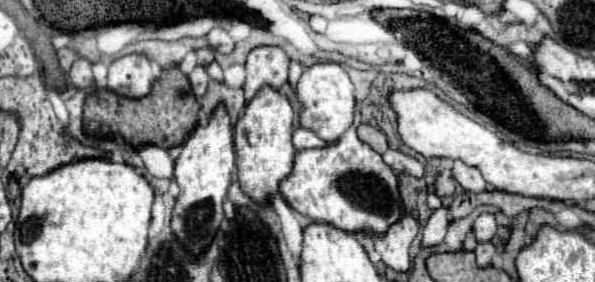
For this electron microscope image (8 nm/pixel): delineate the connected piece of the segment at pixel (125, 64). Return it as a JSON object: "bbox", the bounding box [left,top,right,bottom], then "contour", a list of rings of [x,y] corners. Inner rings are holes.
{"bbox":[109,54,155,98],"contour":[[[127,54],[109,66],[109,90],[127,98],[147,96],[155,76],[151,60],[145,54]]]}

